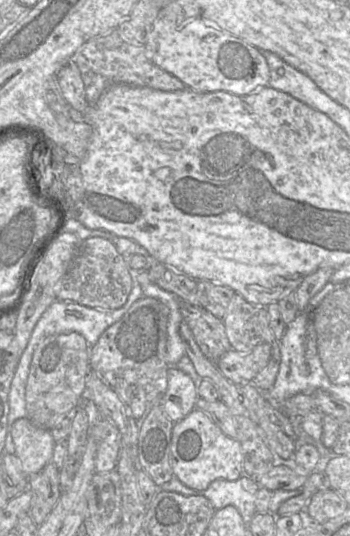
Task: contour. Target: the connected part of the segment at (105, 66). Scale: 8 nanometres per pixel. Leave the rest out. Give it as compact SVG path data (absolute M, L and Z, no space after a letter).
M114 30L85 42L72 56L81 73L88 105L98 102L102 95L115 85L150 88L160 91L180 91L185 85L176 76L159 68L149 60L145 46L124 40Z

